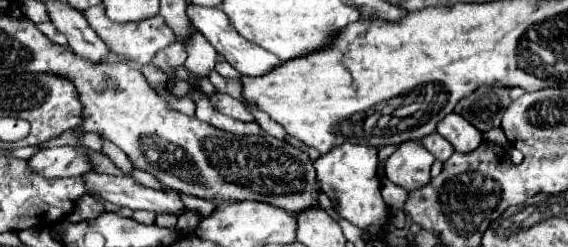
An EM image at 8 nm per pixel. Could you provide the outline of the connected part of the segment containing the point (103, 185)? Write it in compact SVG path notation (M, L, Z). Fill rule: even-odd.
M84 173L84 185L88 185L88 193L94 193L96 197L100 197L102 201L110 201L118 207L128 207L128 209L146 209L146 211L154 211L154 213L176 213L180 215L186 207L182 205L180 197L172 191L172 189L148 189L144 185L140 185L138 181L134 181L132 177L120 177L120 175L106 175L106 173Z

